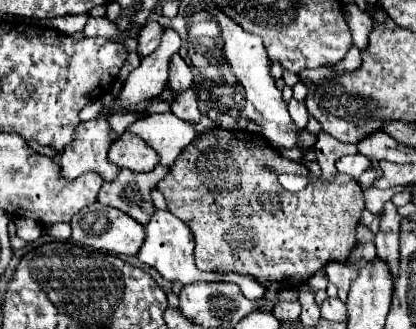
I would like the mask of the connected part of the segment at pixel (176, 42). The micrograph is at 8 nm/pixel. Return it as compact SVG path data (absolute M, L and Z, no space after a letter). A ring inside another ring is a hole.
M165 28L159 48L153 54L145 56L139 68L135 68L127 76L125 88L117 96L119 104L115 108L127 108L127 106L133 108L145 98L155 98L167 84L169 58L179 50L179 46L181 46L179 34L171 28Z

